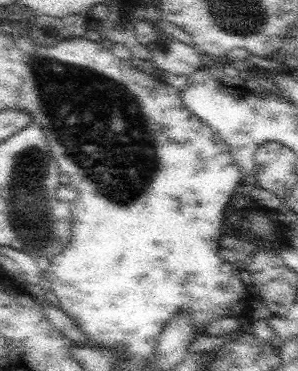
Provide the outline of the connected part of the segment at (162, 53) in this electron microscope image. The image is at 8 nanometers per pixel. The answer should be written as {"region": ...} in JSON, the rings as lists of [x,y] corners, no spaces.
{"region":[[[163,30],[157,36],[157,42],[147,44],[149,53],[157,68],[173,74],[191,76],[195,70],[204,68],[201,53],[194,45],[183,43]]]}

